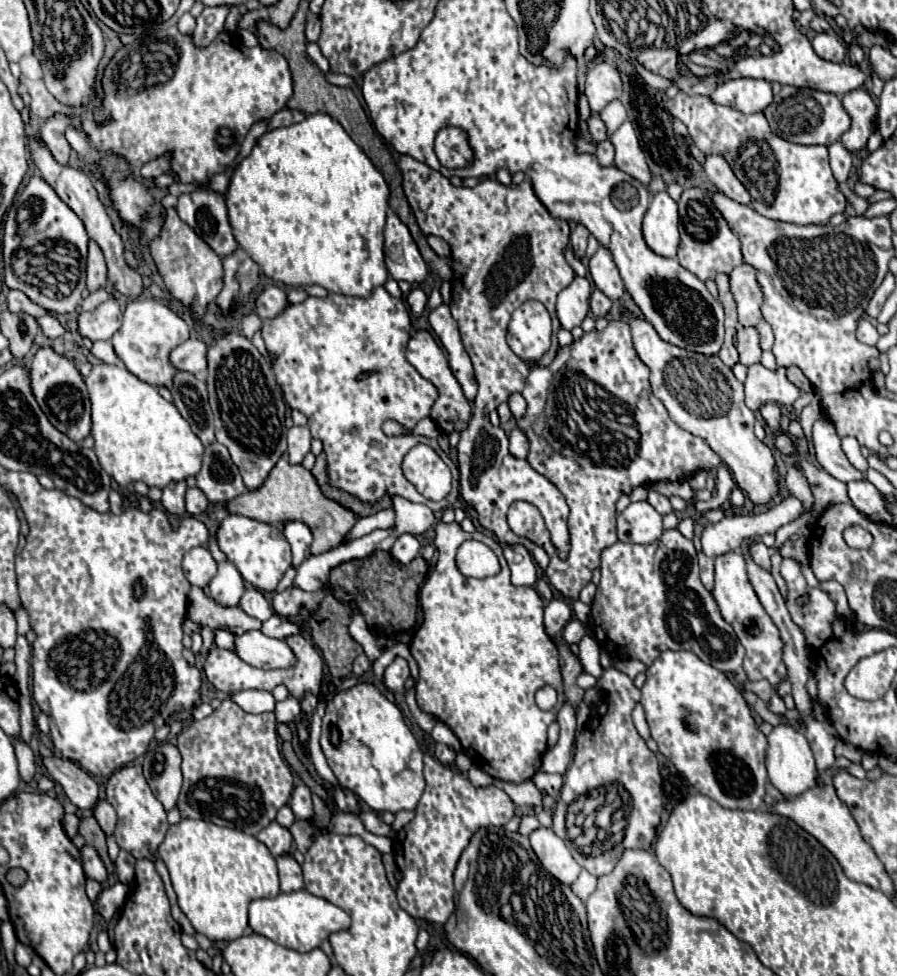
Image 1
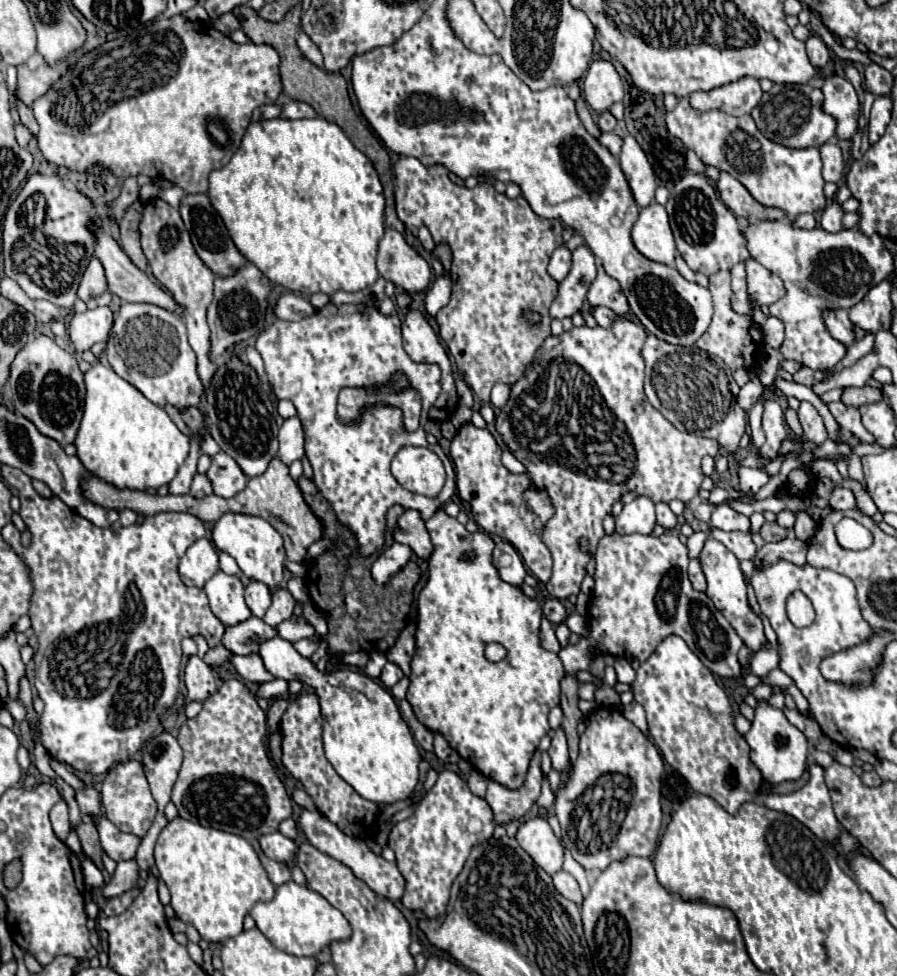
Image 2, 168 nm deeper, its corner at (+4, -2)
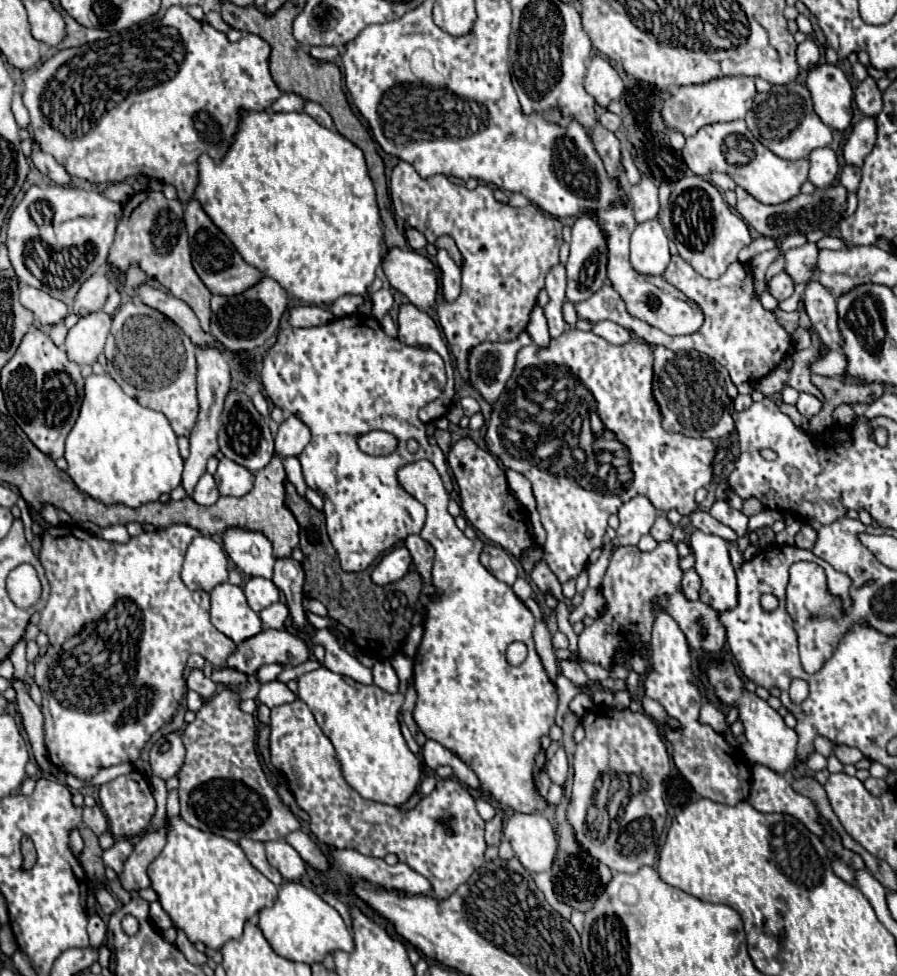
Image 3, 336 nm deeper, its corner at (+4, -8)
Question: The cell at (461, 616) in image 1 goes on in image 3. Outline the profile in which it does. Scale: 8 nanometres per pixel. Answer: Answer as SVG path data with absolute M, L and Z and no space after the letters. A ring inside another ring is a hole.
M429 461L409 463L399 469L401 485L425 505L427 519L421 529L421 537L435 549L433 563L433 585L443 595L429 599L427 621L423 641L415 655L413 679L417 689L417 705L413 711L415 723L425 733L427 739L441 743L451 749L463 763L467 763L481 781L481 793L501 807L509 807L519 813L543 811L549 803L539 795L533 781L535 755L541 751L541 737L549 733L549 727L555 723L557 711L557 689L549 681L539 655L533 647L533 627L535 617L523 605L513 589L497 581L481 563L479 553L483 549L481 539L467 539L463 531L455 525L455 519L447 511L449 495L441 483L437 469ZM513 641L523 641L529 649L527 659L513 667L505 659L505 649Z

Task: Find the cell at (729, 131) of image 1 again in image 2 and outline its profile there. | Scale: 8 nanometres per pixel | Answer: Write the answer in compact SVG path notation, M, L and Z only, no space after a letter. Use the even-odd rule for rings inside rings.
M687 97L679 99L673 111L667 111L667 129L675 137L679 137L685 143L685 147L693 149L703 163L719 167L733 175L739 183L743 183L755 201L759 201L765 207L783 209L785 217L791 223L801 213L817 213L825 209L825 181L821 177L821 157L815 147L783 147L761 135L751 115L733 117L723 111L697 113L693 111L693 107L689 107Z

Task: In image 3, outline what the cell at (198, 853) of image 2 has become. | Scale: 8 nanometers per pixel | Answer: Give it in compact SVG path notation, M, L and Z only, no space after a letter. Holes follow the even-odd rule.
M177 789L169 791L167 815L171 817L171 825L169 825L167 845L163 847L159 857L149 865L149 871L147 871L149 879L151 879L151 887L155 889L159 903L165 909L165 913L171 917L175 929L181 929L191 943L201 941L211 949L221 949L227 941L241 937L243 925L249 917L253 917L257 911L271 907L275 903L277 887L249 863L249 859L245 857L245 853L241 851L239 845L235 845L233 841L229 841L221 835L205 833L201 829L187 825L179 817L175 803L179 803Z

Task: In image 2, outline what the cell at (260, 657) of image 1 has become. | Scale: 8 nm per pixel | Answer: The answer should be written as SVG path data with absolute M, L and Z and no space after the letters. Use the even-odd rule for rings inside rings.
M279 637L259 645L259 655L265 669L277 679L301 679L315 689L323 715L323 747L325 757L363 799L377 805L405 801L413 795L419 783L419 749L403 721L393 695L357 669L337 669L321 673L315 665L301 657L295 647Z

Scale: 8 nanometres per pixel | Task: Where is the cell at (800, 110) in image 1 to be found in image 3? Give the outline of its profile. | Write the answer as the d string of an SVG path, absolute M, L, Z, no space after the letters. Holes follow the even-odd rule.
M799 83L773 85L769 93L757 93L745 123L757 141L783 159L807 159L813 149L827 147L833 139L831 129L817 117L807 87Z

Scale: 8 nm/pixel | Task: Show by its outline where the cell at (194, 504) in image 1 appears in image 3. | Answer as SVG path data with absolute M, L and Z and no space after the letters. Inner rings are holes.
M205 473L205 475L199 479L199 483L197 483L197 487L195 487L195 491L193 491L191 497L193 497L199 505L213 505L213 503L219 499L219 491L217 491L217 483L215 483L213 475Z

